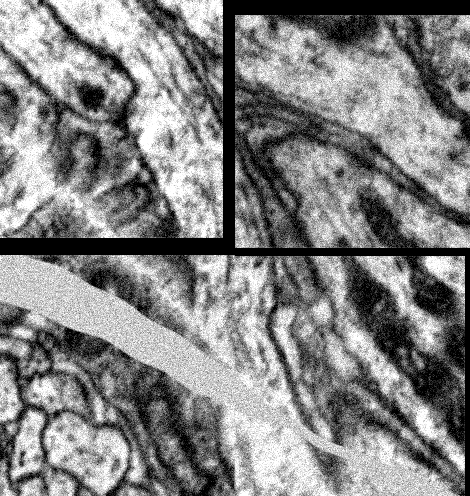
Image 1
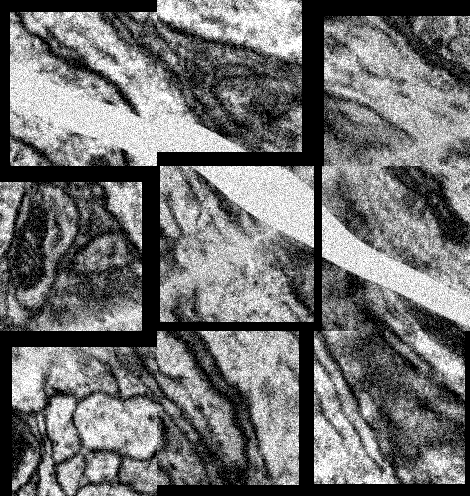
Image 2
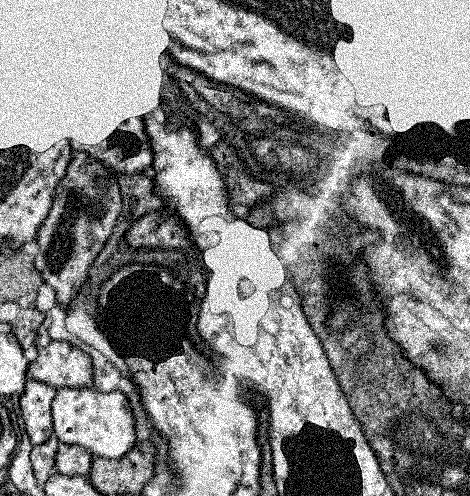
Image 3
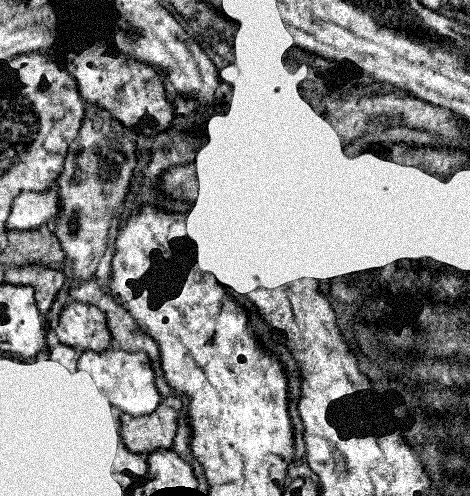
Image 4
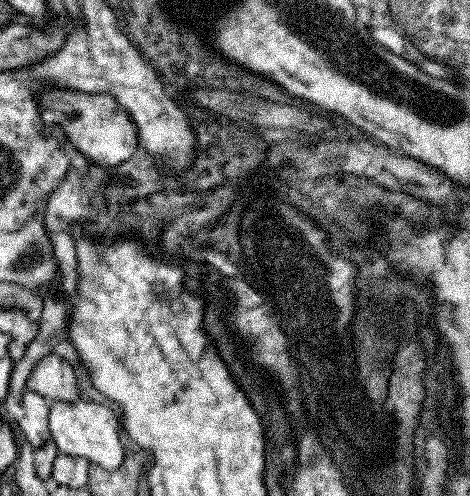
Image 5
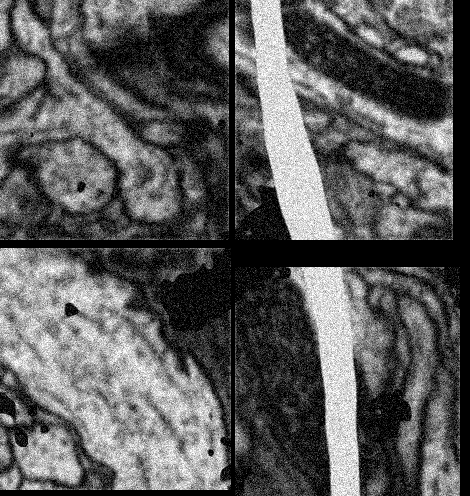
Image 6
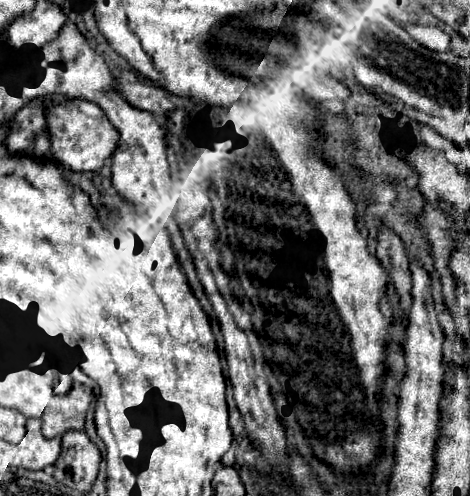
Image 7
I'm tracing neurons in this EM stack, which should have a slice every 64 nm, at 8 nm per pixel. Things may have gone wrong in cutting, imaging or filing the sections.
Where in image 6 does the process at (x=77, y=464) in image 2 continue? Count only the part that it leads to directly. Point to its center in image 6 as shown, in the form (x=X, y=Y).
(x=10, y=480)

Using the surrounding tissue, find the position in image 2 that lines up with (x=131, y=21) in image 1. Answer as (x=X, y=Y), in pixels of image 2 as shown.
(x=117, y=45)

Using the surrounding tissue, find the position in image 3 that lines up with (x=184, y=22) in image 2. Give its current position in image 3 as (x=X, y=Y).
(x=191, y=67)

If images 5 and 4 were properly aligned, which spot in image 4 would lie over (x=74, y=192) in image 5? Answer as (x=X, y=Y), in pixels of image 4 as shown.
(x=90, y=140)

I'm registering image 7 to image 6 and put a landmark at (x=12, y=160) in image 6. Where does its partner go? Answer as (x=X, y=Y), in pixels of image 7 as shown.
(x=15, y=110)

